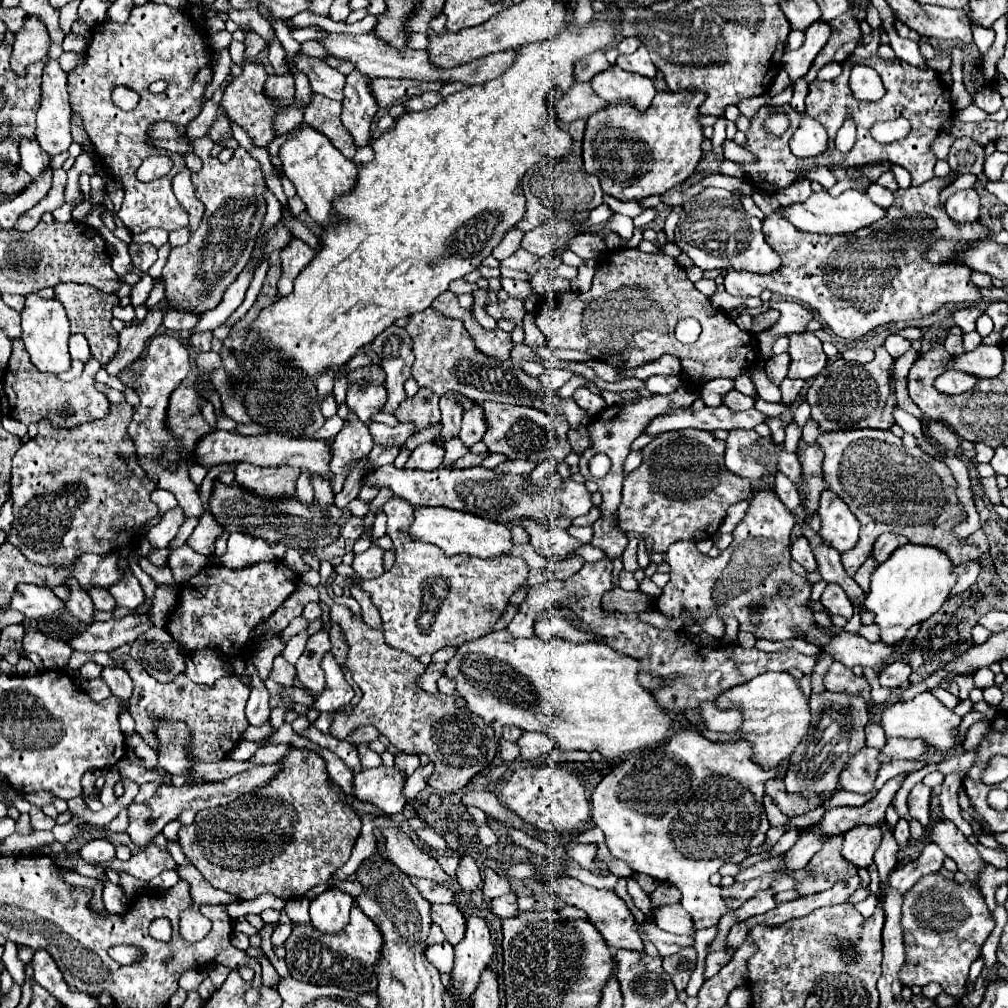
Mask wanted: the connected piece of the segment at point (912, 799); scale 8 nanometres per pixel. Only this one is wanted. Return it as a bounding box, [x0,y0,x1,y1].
[909,783,931,829]

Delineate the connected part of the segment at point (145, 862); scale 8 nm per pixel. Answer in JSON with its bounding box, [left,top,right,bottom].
[95,847,175,881]

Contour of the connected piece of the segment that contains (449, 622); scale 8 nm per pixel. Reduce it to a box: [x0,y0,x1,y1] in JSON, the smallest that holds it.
[335,497,529,657]

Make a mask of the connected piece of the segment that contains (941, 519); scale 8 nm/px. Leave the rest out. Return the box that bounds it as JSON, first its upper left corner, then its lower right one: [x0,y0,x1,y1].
[817,429,989,577]

